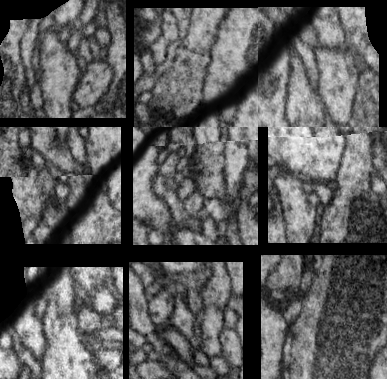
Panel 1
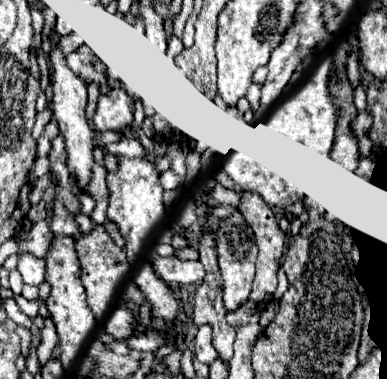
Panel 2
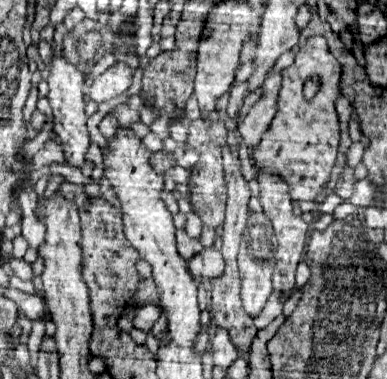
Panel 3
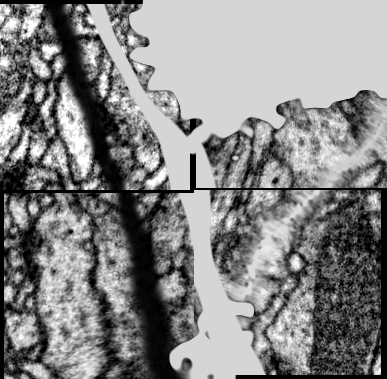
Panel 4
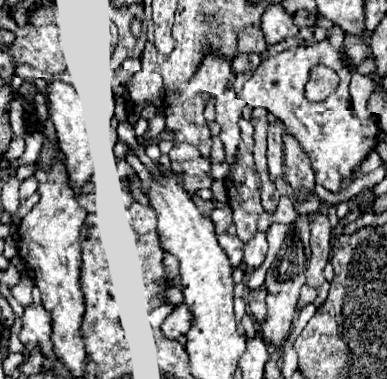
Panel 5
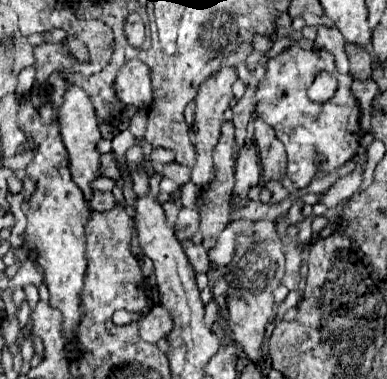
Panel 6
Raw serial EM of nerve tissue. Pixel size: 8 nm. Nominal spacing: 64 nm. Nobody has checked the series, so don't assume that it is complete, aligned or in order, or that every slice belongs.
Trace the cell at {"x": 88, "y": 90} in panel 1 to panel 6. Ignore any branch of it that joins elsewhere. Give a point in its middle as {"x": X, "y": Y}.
{"x": 134, "y": 87}

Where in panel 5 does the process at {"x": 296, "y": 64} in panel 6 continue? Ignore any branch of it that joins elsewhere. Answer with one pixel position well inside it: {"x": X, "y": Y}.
{"x": 337, "y": 138}

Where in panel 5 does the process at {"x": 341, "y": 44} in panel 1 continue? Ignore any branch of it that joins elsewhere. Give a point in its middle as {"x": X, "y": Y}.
{"x": 376, "y": 5}

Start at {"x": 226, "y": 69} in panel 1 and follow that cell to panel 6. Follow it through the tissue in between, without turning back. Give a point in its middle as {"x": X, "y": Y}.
{"x": 215, "y": 96}

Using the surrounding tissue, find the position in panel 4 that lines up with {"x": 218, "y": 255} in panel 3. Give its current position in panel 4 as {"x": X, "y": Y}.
{"x": 174, "y": 282}

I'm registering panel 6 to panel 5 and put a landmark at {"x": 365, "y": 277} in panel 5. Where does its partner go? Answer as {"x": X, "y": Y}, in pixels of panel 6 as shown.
{"x": 342, "y": 278}

